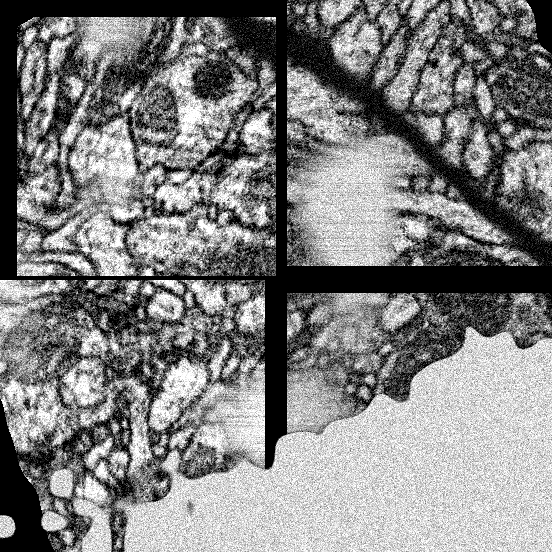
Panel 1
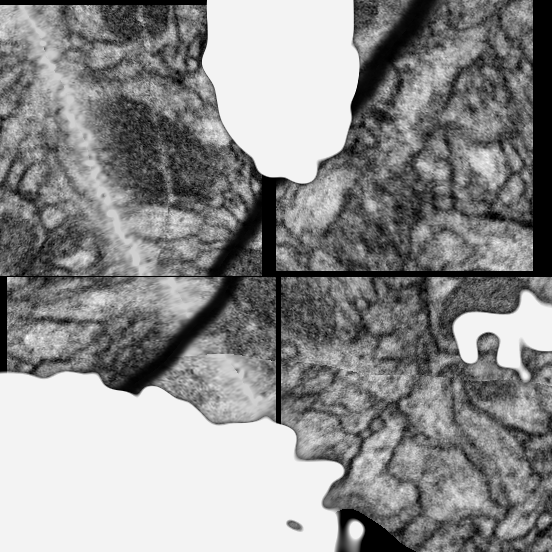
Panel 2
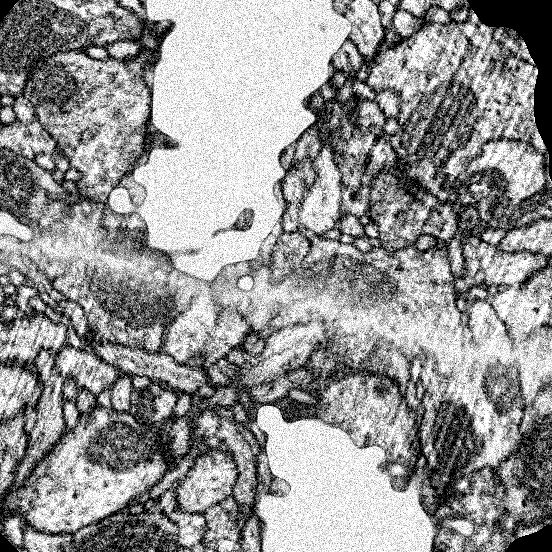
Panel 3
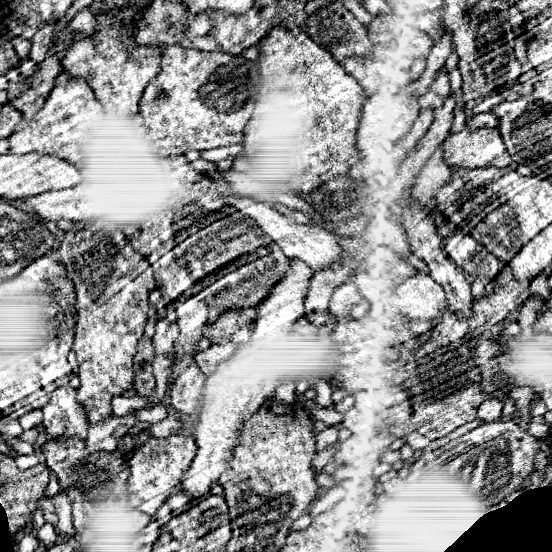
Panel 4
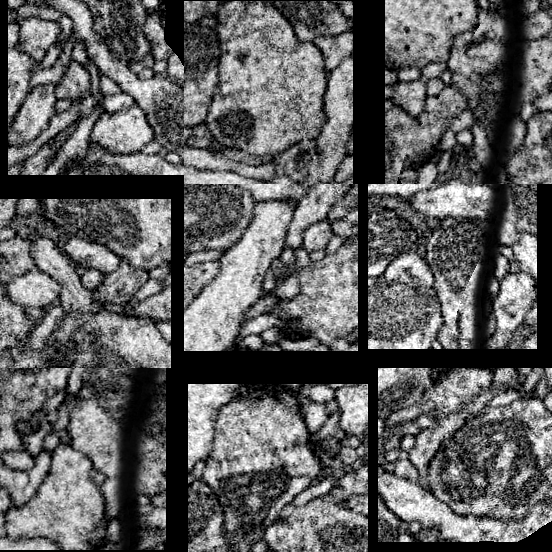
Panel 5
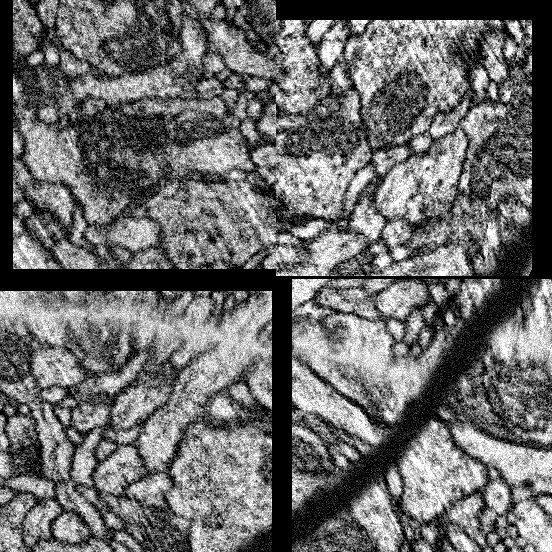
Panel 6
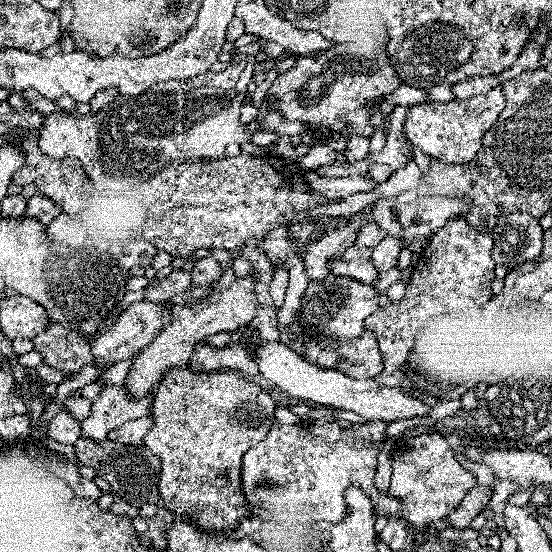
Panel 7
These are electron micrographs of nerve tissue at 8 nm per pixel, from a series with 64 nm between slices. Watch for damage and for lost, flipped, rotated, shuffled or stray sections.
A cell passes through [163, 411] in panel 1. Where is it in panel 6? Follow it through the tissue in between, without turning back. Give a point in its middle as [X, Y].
[369, 342]

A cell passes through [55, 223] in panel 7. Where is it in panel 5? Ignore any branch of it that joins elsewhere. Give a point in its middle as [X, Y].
[92, 256]

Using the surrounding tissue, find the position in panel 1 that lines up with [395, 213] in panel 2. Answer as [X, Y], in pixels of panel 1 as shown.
[127, 396]

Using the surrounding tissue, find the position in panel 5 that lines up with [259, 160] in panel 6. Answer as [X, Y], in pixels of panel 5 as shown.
[335, 407]

